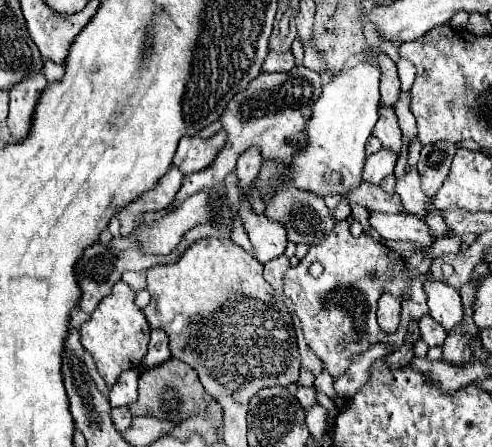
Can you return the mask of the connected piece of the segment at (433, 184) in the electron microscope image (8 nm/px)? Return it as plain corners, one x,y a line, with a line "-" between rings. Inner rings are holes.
435,142
431,146
423,146
421,158
419,158
419,176
421,176
421,186
423,192
433,198
439,190
439,186
445,182
453,156
455,156
457,146
449,142

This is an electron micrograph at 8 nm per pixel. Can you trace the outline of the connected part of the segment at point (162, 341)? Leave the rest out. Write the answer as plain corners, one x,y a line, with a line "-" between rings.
153,330
151,332
151,342
149,342
149,352
141,362
141,368
153,368
157,364
163,364
171,356
168,348
169,339
165,334
161,334
161,330

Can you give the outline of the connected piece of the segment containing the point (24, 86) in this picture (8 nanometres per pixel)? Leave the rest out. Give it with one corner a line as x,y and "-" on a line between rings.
31,72
21,82
13,84
13,88
9,90
11,104
9,104
7,122
9,122
11,136
15,140
21,140
27,136
37,98
45,86
47,86
47,80
45,80
43,72

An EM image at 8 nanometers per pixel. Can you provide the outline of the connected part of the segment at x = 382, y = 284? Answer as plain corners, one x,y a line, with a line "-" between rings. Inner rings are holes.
341,220
335,222
331,234
321,244
311,246
307,256
285,272
283,292
293,302
295,312
299,312
307,346
321,358
323,370
333,378
339,378
349,370
353,356
367,352
373,344
383,342
393,346
393,352
405,344
411,322
419,322
427,314
427,280
429,274
413,276
397,252
375,242
371,236
361,234
359,238
353,238
347,220
-
313,262
323,264
323,274
319,278
313,278
307,272
-
383,292
401,298
403,312
395,334
385,334
377,324
377,300

